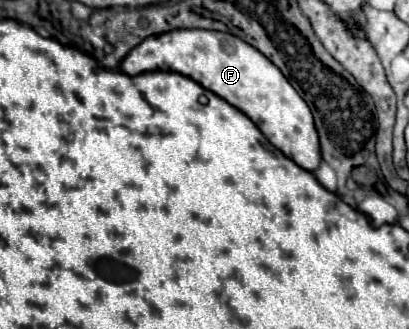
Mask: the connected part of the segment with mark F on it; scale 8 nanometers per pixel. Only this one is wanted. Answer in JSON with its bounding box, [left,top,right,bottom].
[119,30,321,170]

